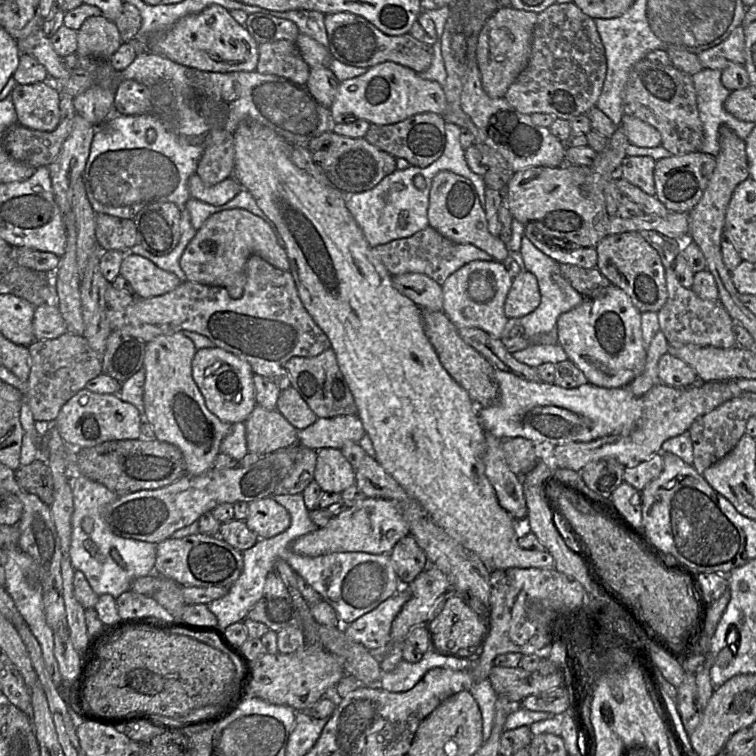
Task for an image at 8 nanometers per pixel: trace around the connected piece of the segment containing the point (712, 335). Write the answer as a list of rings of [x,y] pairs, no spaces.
[[[673,268],[665,269],[668,297],[657,312],[659,330],[664,334],[670,347],[696,345],[728,349],[737,346],[732,333],[733,320],[719,301],[709,301],[698,297],[692,289],[683,287]]]

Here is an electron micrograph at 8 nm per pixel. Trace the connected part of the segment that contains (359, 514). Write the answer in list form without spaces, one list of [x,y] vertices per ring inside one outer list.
[[[365,498],[346,509],[323,527],[297,538],[291,550],[298,555],[316,557],[338,552],[389,554],[395,544],[409,534],[409,525],[396,504],[387,499]]]

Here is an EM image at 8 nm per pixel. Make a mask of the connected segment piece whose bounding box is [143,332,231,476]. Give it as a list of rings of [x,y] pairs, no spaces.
[[[182,332],[160,335],[145,343],[145,384],[143,403],[146,420],[154,430],[155,439],[178,447],[184,457],[186,475],[198,476],[214,467],[221,441],[228,435],[231,424],[221,421],[206,407],[205,400],[192,377],[192,359],[197,351],[193,341]]]

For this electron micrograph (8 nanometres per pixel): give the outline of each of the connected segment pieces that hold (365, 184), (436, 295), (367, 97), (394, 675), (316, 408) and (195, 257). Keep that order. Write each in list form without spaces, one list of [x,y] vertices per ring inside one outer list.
[[[329,131],[311,139],[307,148],[332,185],[344,194],[370,190],[385,176],[397,170],[396,158],[372,145],[365,138],[351,138]]]
[[[404,273],[392,276],[394,287],[422,310],[442,311],[442,286],[421,273]]]
[[[383,62],[368,68],[362,75],[340,82],[330,112],[335,123],[362,119],[376,125],[389,125],[424,112],[442,116],[446,107],[447,100],[441,84],[423,79],[405,66]]]
[[[430,649],[423,654],[419,662],[410,663],[402,659],[393,671],[382,672],[378,686],[389,692],[406,692],[413,688],[432,668],[463,671],[469,669],[472,662],[473,659],[465,660],[441,656]]]
[[[329,348],[314,357],[293,357],[286,363],[293,387],[318,418],[333,418],[357,414],[353,395],[337,363],[333,349]]]
[[[233,208],[214,213],[206,219],[186,246],[179,265],[186,281],[224,287],[231,298],[238,299],[244,291],[245,265],[251,255],[258,255],[272,266],[289,271],[287,253],[273,224],[247,210]]]

